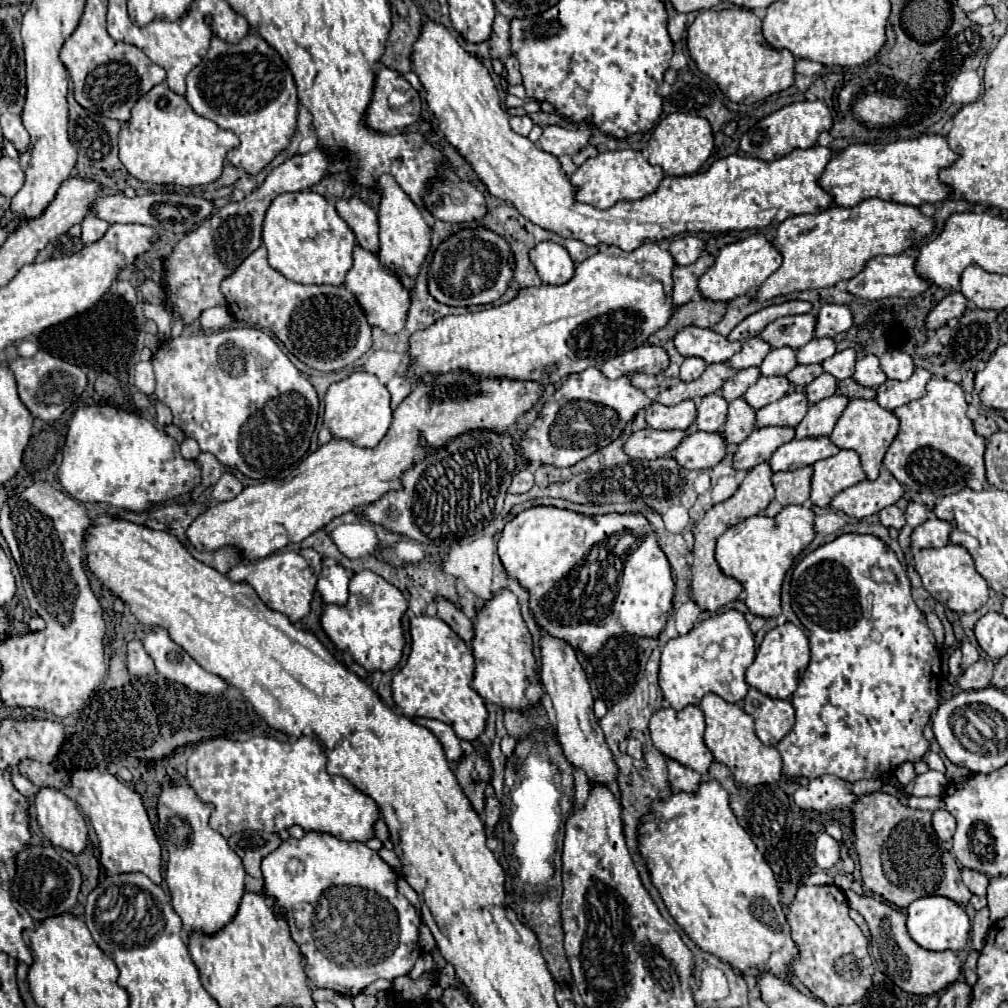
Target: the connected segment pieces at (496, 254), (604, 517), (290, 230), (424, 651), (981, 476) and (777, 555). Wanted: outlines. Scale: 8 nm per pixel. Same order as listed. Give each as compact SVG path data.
M464 228L442 242L434 252L428 272L430 294L448 306L480 306L492 304L508 288L514 268L508 264L510 244L486 228Z
M534 506L512 518L498 540L498 556L506 572L530 592L530 610L540 628L566 640L584 656L600 652L610 636L636 634L658 636L672 612L674 578L666 554L660 550L650 522L638 514L598 514L584 516L554 506Z
M312 190L274 198L264 218L262 240L268 248L270 266L298 284L342 286L352 268L352 250L356 246L354 232L338 216L334 204Z
M416 616L410 620L412 652L406 666L394 676L394 702L406 718L434 718L450 724L460 740L474 742L486 728L488 710L482 696L472 688L474 656L468 644L438 616Z
M932 378L926 390L924 398L894 410L900 418L900 432L884 456L884 466L914 492L930 490L936 496L948 496L962 488L984 490L988 484L984 470L986 438L974 432L972 420L966 416L968 404L962 386L946 378Z
M786 506L782 512L778 512L774 518L768 518L764 514L756 514L752 518L746 518L742 522L738 522L736 526L730 526L718 540L716 546L716 560L718 566L722 568L724 574L736 578L738 582L742 582L744 590L748 592L746 596L746 606L750 608L752 614L756 616L764 616L764 618L772 618L772 616L780 616L780 588L784 582L786 572L790 570L790 566L794 564L794 558L814 540L814 512L812 508L804 508L804 506Z

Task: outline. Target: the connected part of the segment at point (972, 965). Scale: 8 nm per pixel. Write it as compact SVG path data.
M970 950L968 952L968 958L964 962L964 976L966 976L966 984L968 986L974 986L976 982L976 960L978 960L978 952L976 950Z

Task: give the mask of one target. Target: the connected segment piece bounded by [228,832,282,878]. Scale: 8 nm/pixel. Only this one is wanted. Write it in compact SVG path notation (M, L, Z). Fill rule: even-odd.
M238 832L228 838L228 846L242 858L246 872L254 878L262 878L260 862L264 856L280 846L278 834L268 832Z

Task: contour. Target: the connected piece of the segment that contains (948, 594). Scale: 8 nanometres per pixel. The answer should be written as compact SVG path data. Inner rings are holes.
M946 544L942 548L926 548L926 550L916 550L914 552L914 568L922 578L924 588L930 592L930 596L938 602L942 602L946 608L966 614L966 612L976 612L982 608L988 600L988 582L976 572L974 560L968 554L966 548L958 544Z

